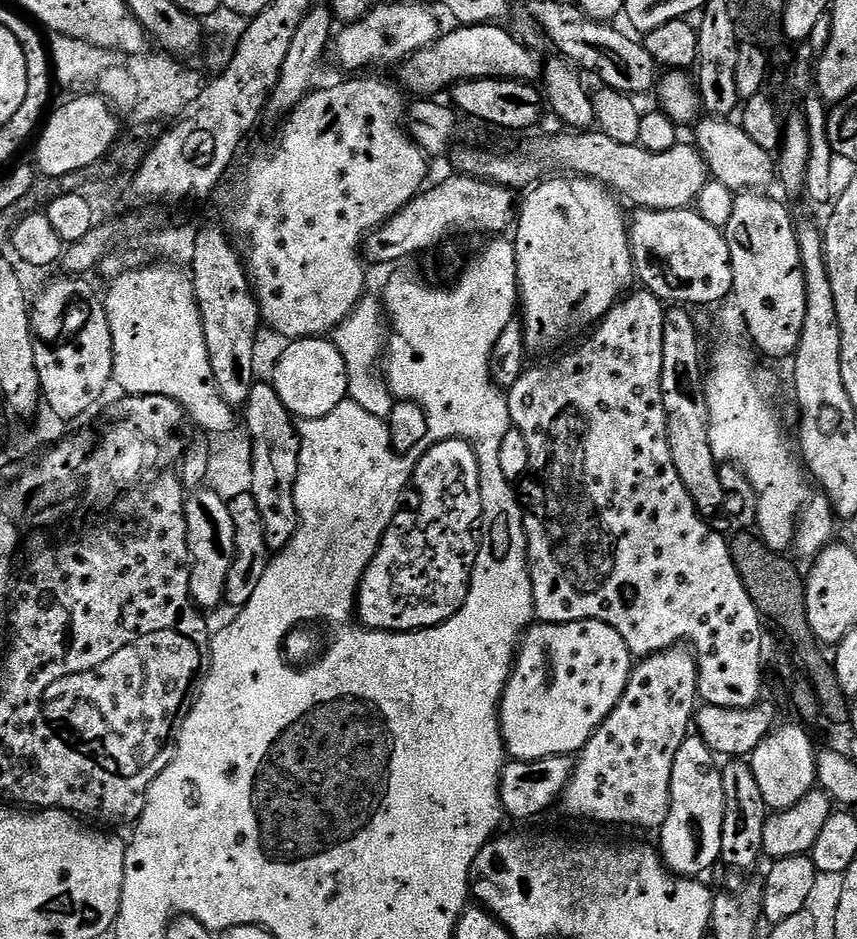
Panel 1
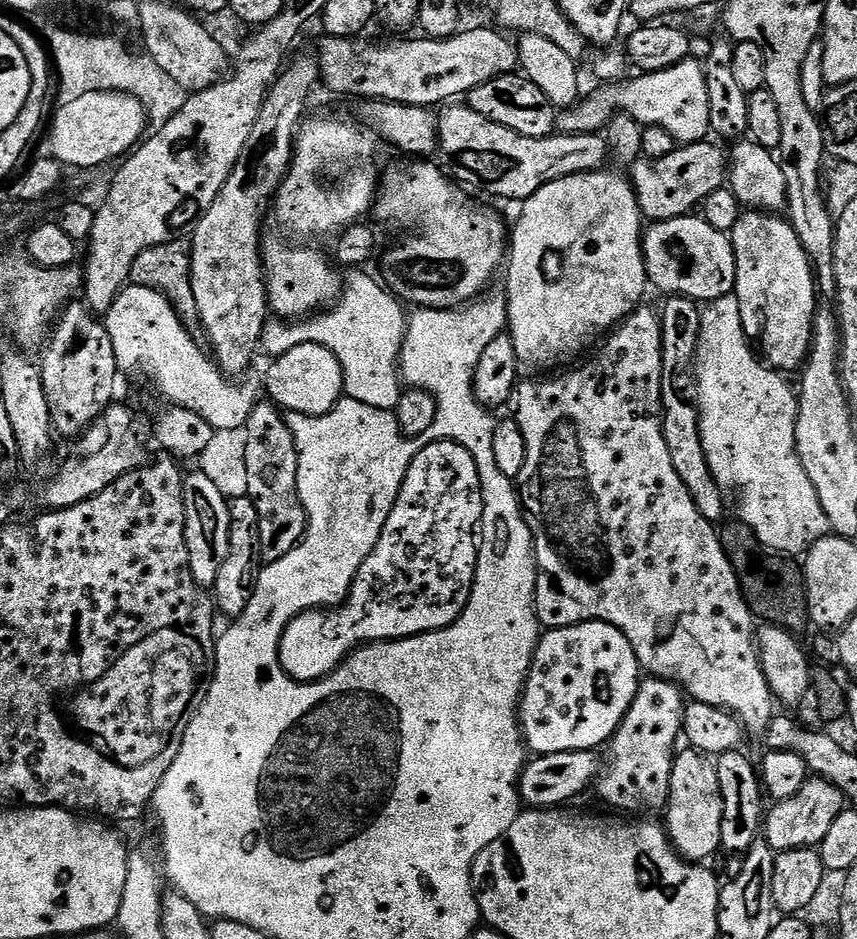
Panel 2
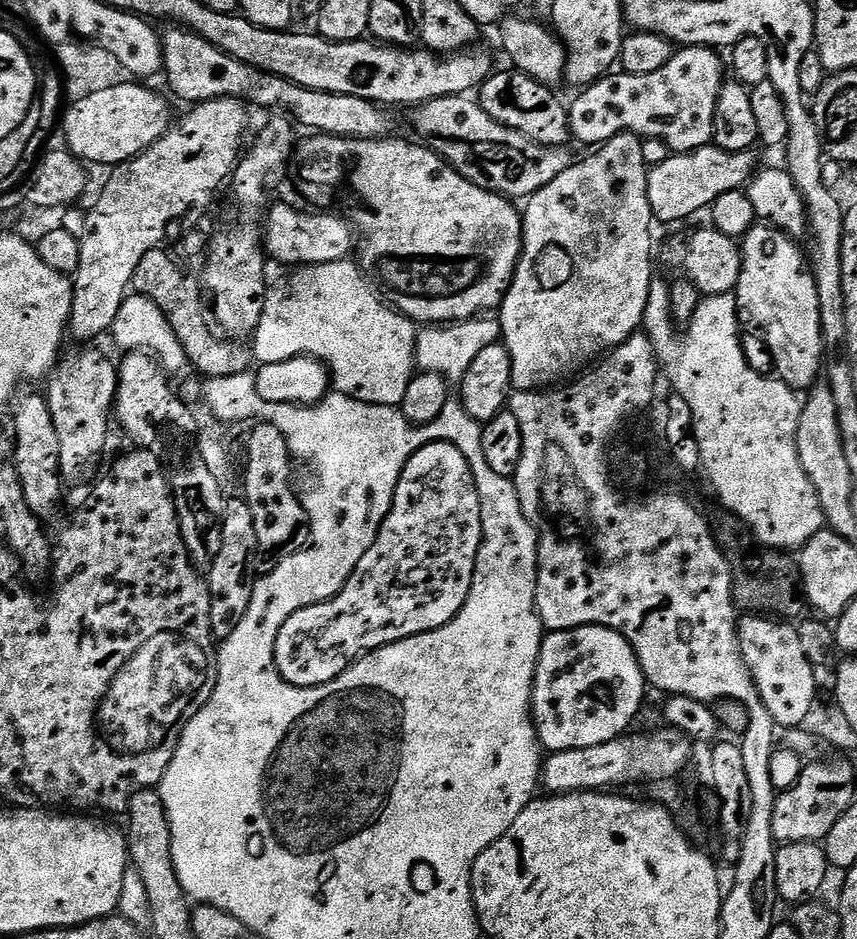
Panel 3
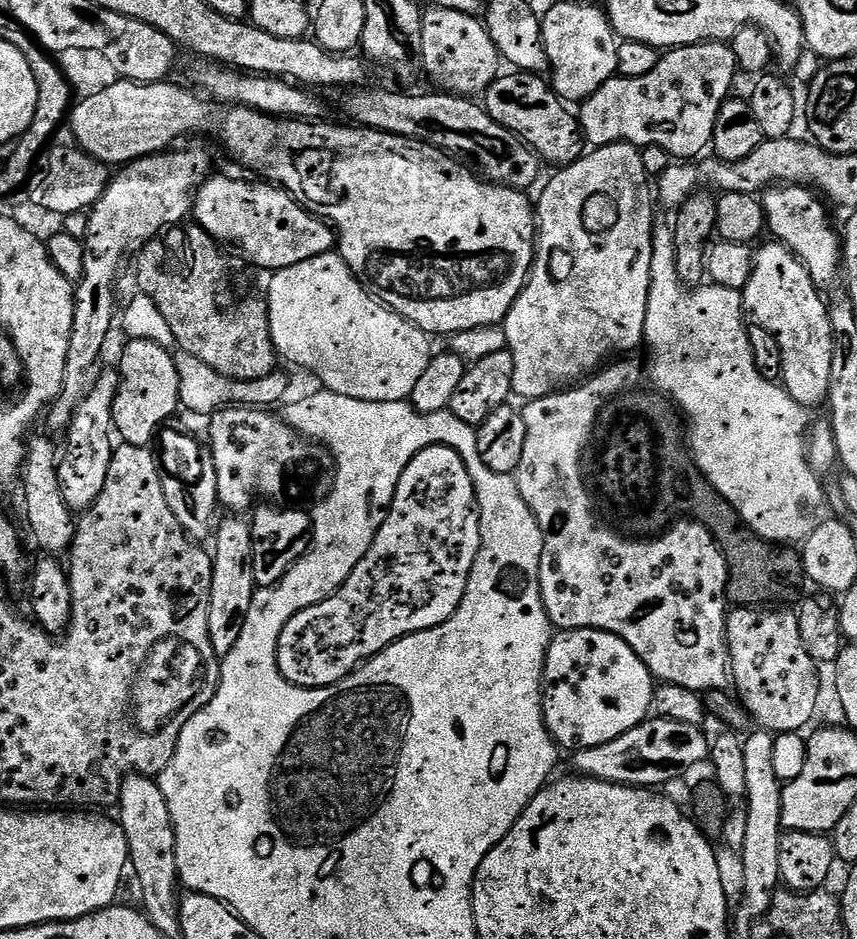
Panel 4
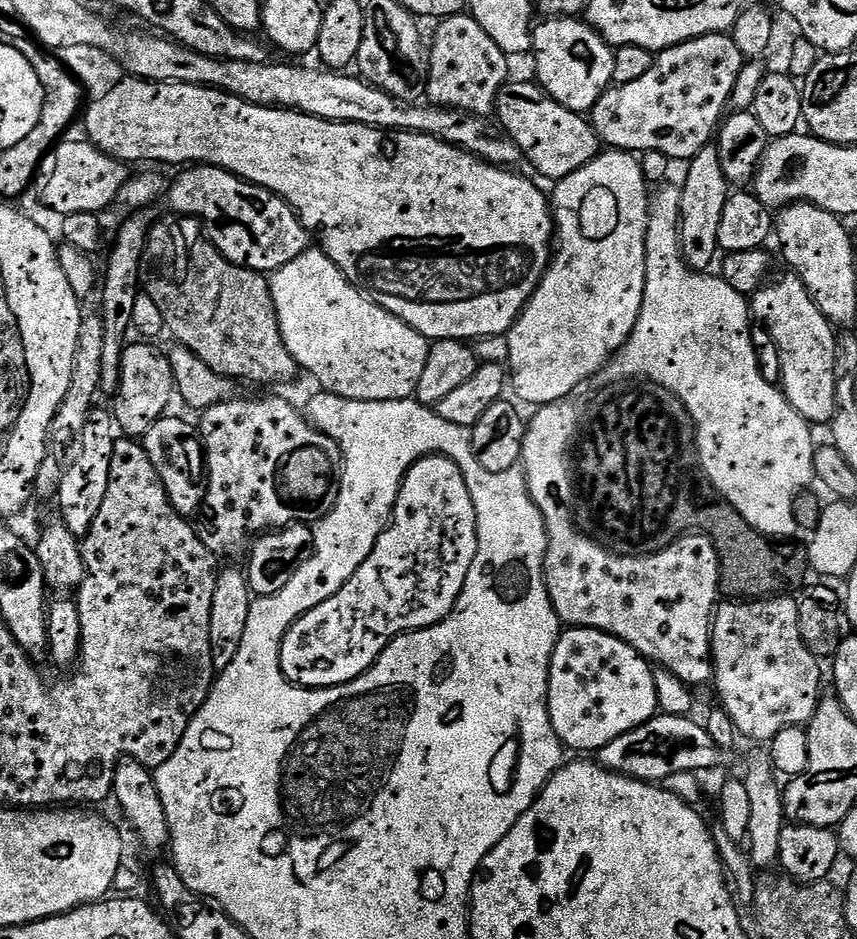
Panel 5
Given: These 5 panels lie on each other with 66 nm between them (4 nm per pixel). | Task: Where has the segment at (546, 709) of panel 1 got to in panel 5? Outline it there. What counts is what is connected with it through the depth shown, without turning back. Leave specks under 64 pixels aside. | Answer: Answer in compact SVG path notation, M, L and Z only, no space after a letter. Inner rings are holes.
M574 627L561 631L550 662L548 713L565 749L572 751L573 748L576 754L599 753L600 748L614 742L614 738L642 726L657 715L653 671L653 665L639 652L634 651L626 641L608 632L600 632L596 628Z

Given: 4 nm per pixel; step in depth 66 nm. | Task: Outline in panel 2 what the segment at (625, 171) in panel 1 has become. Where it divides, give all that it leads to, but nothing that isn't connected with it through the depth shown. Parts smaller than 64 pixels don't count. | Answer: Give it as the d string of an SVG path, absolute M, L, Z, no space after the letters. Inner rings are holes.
M464 102L453 103L439 113L438 148L441 153L444 151L447 171L453 181L469 189L477 188L488 196L515 202L530 199L539 188L555 180L601 171L605 167L604 159L610 156L608 142L603 135L573 133L530 138L506 126L498 126L498 122L490 122L490 118L482 118L482 114ZM709 142L677 146L666 158L649 160L641 158L631 165L630 179L632 189L636 192L636 201L641 213L649 221L669 220L689 215L699 209L714 190L725 187L729 157L720 148Z

